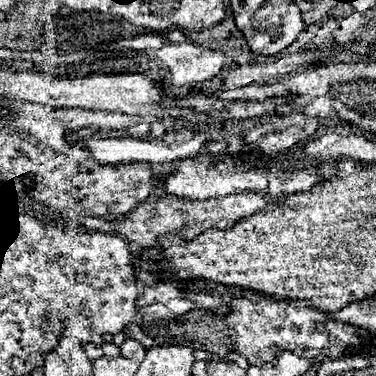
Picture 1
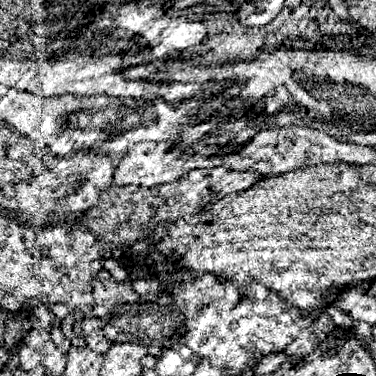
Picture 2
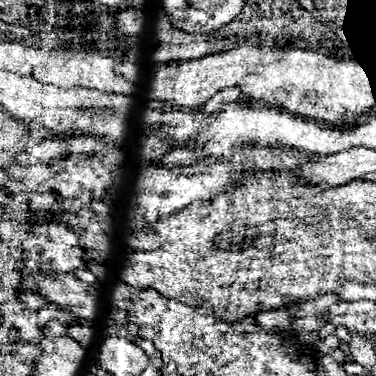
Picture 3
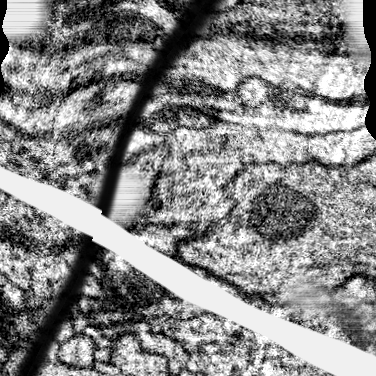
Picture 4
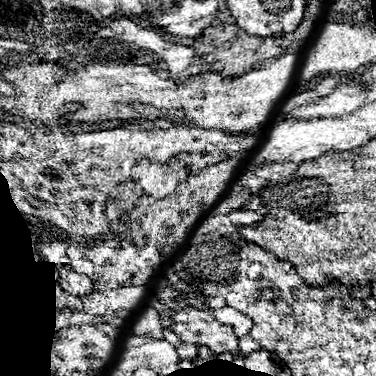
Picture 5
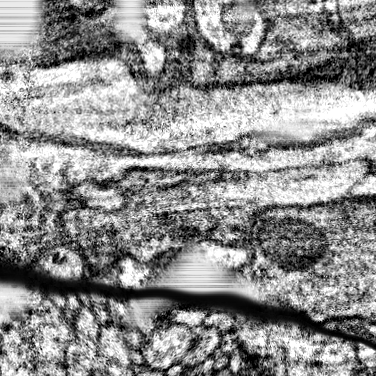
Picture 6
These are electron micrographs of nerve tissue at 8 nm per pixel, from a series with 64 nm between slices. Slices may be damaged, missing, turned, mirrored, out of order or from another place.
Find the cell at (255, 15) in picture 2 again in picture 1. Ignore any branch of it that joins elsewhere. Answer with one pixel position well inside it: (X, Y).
(271, 21)

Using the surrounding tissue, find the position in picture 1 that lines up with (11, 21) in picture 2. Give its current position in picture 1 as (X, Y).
(22, 33)

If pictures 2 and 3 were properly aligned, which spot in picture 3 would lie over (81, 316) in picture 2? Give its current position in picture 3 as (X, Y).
(57, 310)

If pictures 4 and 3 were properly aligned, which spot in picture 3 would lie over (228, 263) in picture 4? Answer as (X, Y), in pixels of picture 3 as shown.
(183, 282)

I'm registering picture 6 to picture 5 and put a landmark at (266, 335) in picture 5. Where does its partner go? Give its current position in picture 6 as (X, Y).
(245, 329)

